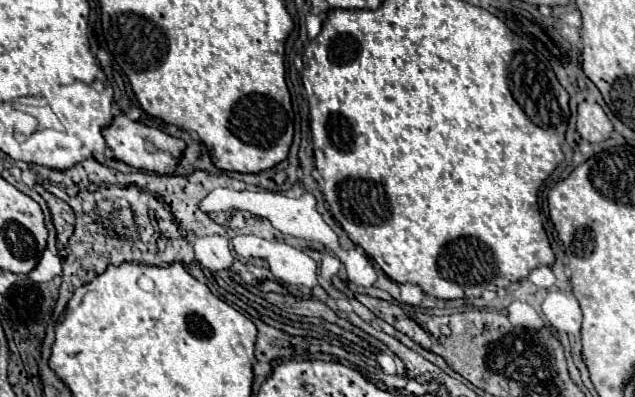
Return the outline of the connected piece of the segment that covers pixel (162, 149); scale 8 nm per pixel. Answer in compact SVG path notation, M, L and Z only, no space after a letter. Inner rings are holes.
M126 115L114 117L110 127L104 129L104 139L106 139L106 145L114 151L114 157L118 161L124 161L130 167L152 171L152 173L158 173L158 175L174 173L180 159L184 157L184 151L186 151L186 143L182 139L172 137L172 135L168 135L168 133L156 129L156 127L146 127L138 121L128 119Z

